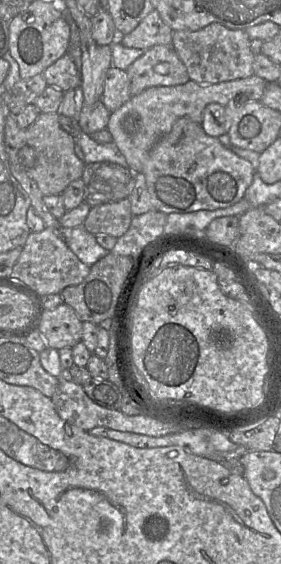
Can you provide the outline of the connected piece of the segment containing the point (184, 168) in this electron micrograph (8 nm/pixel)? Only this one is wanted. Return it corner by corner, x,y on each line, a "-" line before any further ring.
180,118
148,153
141,172
145,176
153,209
165,214
216,210
232,206
244,198
253,181
252,164
211,137
202,125

